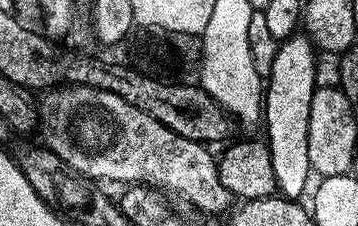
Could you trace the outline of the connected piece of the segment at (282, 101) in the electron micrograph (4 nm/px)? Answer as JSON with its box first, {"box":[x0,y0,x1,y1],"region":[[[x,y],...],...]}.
{"box":[263,35,316,196],"region":[[[293,35],[278,46],[272,71],[266,78],[263,96],[264,139],[272,155],[272,171],[279,190],[282,177],[298,177],[298,191],[303,196],[310,183],[312,170],[308,159],[308,119],[312,95],[316,90],[316,46],[309,36]]]}

